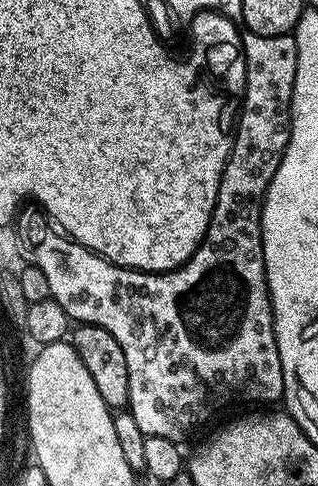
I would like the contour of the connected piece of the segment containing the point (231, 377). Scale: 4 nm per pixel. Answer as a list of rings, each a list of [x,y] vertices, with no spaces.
[[[243,32],[242,47],[246,72],[244,74],[244,88],[241,90],[241,93],[243,92],[242,105],[240,101],[240,112],[236,117],[230,157],[226,160],[226,166],[222,172],[208,231],[201,243],[198,244],[198,250],[178,269],[172,269],[169,273],[141,273],[139,269],[126,269],[123,265],[113,265],[111,261],[104,260],[99,253],[93,253],[92,250],[86,249],[78,241],[72,241],[59,232],[44,216],[43,210],[38,207],[33,207],[34,209],[23,208],[21,210],[23,213],[18,217],[18,225],[16,224],[18,247],[19,251],[22,252],[25,264],[40,267],[40,271],[48,279],[48,291],[51,297],[56,303],[60,303],[60,307],[64,307],[64,311],[70,317],[71,322],[104,327],[104,331],[108,331],[108,335],[112,335],[112,339],[116,339],[116,343],[120,343],[120,348],[124,351],[124,359],[128,362],[128,391],[130,392],[128,412],[134,416],[136,423],[140,426],[140,431],[146,437],[160,435],[160,439],[172,439],[182,443],[185,442],[185,437],[193,429],[200,428],[213,413],[218,413],[221,409],[236,404],[237,401],[247,401],[250,407],[266,407],[269,406],[266,405],[269,401],[281,402],[283,400],[284,375],[282,374],[282,364],[278,354],[278,344],[274,338],[274,312],[270,306],[270,289],[266,285],[261,224],[262,200],[266,197],[268,183],[272,183],[272,175],[276,175],[276,167],[280,167],[286,144],[290,142],[290,100],[292,99],[294,80],[296,79],[296,43],[293,36],[290,35],[265,37],[264,35]]]

